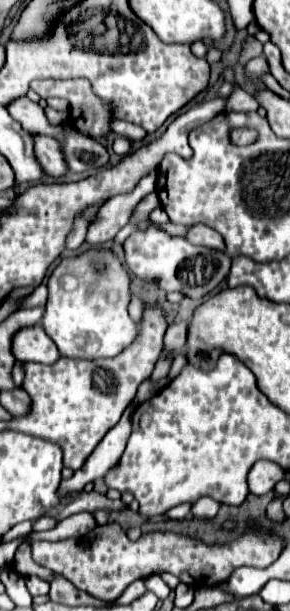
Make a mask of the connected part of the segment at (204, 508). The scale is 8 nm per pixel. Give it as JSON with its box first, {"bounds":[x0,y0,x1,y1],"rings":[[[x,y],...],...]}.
{"bounds":[191,496,219,518],"rings":[[[203,496],[199,498],[197,502],[193,502],[193,508],[191,508],[191,514],[193,516],[199,516],[199,518],[213,518],[217,512],[219,512],[219,502],[209,498],[209,496]]]}

